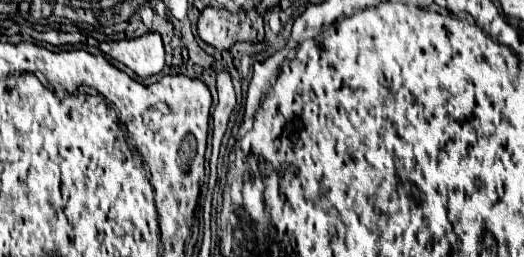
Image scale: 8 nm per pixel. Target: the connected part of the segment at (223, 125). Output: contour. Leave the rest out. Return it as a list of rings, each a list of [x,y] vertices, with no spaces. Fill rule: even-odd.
[[[227,70],[219,72],[217,76],[217,90],[219,90],[219,98],[213,110],[213,158],[217,160],[219,156],[219,148],[221,148],[221,140],[227,132],[227,124],[229,124],[229,116],[233,114],[237,100],[235,100],[235,88],[231,82],[231,76]]]

